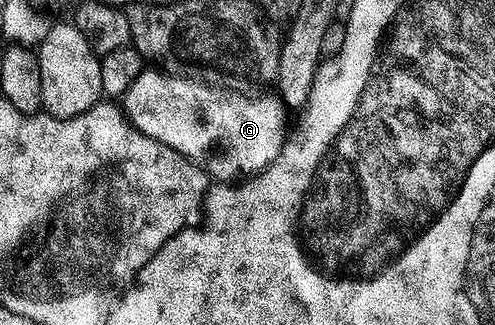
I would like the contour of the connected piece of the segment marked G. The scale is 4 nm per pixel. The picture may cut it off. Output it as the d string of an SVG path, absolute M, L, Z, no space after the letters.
M143 69L124 93L123 110L126 117L135 125L135 129L139 129L139 133L175 149L184 159L189 159L204 168L212 178L214 175L217 178L214 180L237 181L242 177L252 177L270 167L287 138L285 103L273 93L253 94L257 93L230 91L202 83L199 79L170 75L160 69Z

